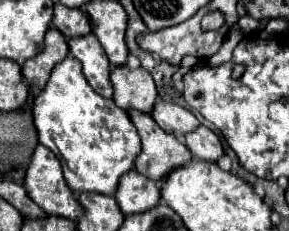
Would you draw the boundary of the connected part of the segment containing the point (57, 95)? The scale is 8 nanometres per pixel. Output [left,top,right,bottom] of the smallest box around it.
[32,56,142,194]

